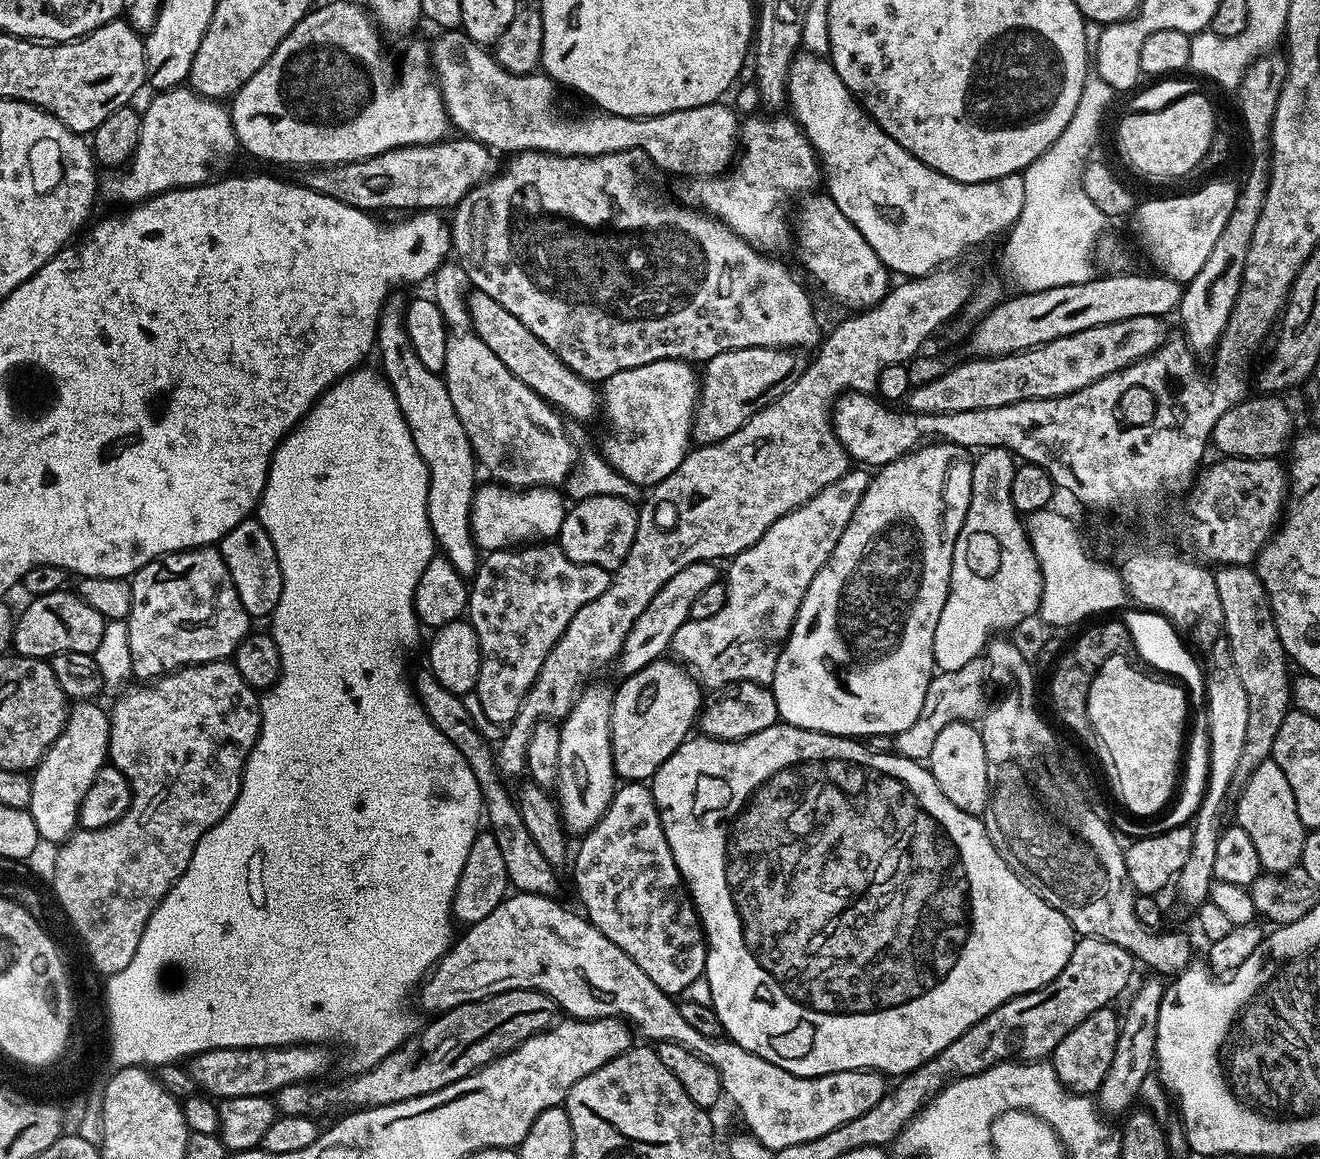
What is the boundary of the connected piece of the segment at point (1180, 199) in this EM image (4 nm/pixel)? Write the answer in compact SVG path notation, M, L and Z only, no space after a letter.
M1216 180L1204 185L1196 192L1180 194L1178 196L1164 196L1142 201L1134 208L1130 221L1132 230L1146 252L1149 260L1156 266L1159 273L1174 279L1174 281L1185 284L1193 280L1194 276L1202 270L1203 263L1211 253L1215 245L1215 239L1222 234L1227 219L1237 201L1239 187L1226 180Z

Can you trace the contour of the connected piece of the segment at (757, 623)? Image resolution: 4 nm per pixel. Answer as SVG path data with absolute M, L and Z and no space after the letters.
M864 466L849 467L838 482L830 482L810 502L798 506L790 514L778 518L774 526L754 542L746 550L742 550L737 556L731 557L732 564L726 568L726 602L714 618L702 618L701 620L689 619L682 626L678 626L670 636L670 648L674 653L688 652L682 657L683 663L694 673L701 685L709 689L720 688L723 684L734 682L758 682L771 685L774 678L774 666L778 662L780 652L788 643L788 636L792 633L792 627L796 621L798 610L802 606L802 598L806 598L806 590L810 590L810 582L822 570L822 566L830 558L834 546L838 546L838 538L842 538L842 530L850 526L850 518L854 510L858 510L858 502L862 502L862 494L866 494L870 472Z

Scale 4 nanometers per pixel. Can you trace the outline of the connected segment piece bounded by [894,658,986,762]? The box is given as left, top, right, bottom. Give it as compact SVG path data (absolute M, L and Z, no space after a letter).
M980 658L966 662L962 670L950 670L933 675L932 681L928 683L926 698L918 718L911 726L906 726L906 730L895 735L895 751L905 756L907 760L927 761L930 746L934 746L934 738L938 738L938 733L943 728L950 726L956 720L975 721L985 711L984 680L986 681L986 664Z

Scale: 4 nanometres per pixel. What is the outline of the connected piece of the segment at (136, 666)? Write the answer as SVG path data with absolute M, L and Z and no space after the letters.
M205 546L203 548L188 548L184 552L172 552L168 556L159 556L146 566L142 566L131 577L132 605L126 621L129 632L130 657L133 659L132 675L137 681L147 682L156 679L157 676L166 676L169 672L177 672L180 668L188 668L191 664L205 664L215 660L227 660L235 653L238 642L247 636L250 631L250 618L238 602L238 590L234 590L234 582L230 578L230 570L226 570L226 562L222 558L219 547Z

